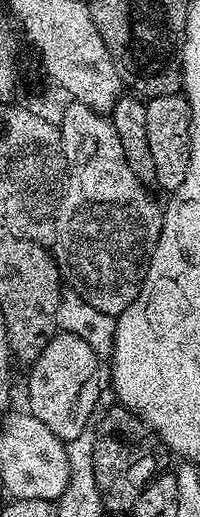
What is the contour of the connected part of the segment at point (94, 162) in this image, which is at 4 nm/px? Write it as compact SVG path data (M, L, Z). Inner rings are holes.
M78 101L70 103L59 118L61 144L65 150L65 182L61 202L57 205L57 220L53 223L51 254L62 280L73 286L70 288L93 297L96 291L113 291L138 278L161 232L163 211L159 203L157 207L156 201L149 196L150 188L141 183L135 173L131 173L112 118Z

